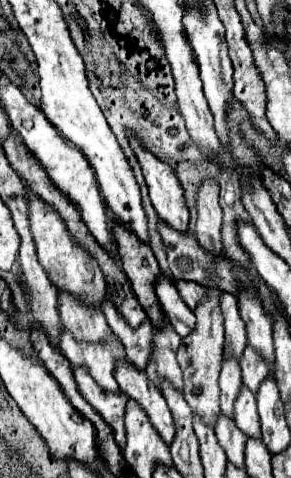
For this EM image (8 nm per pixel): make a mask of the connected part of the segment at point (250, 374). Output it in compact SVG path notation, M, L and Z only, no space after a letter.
M247 345L247 353L243 353L243 361L239 361L239 365L241 365L243 385L251 393L257 393L259 385L267 377L267 365L263 365L263 361L259 361L259 357L255 357L255 351L249 345Z

